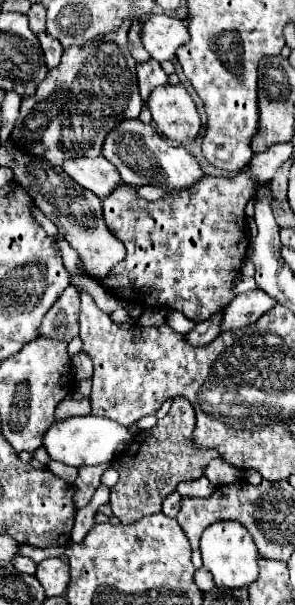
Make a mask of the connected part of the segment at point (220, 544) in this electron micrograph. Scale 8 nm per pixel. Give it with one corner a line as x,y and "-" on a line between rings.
221,521
209,525
201,535
201,557
203,557
203,567
209,569
217,587
229,587
229,589
249,587
259,575
261,555
249,531
245,531
245,527
241,527
241,523
237,521

